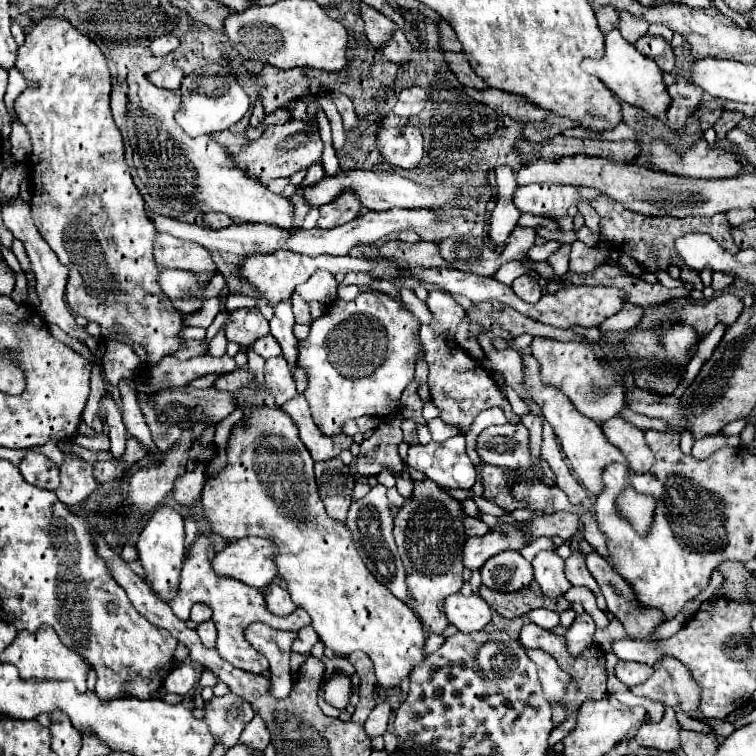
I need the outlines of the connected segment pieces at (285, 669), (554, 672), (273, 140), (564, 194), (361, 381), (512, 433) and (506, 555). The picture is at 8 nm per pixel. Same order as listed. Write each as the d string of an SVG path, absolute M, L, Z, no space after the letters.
M254 623L246 629L246 639L250 641L250 645L254 643L254 649L258 649L270 661L270 693L278 699L288 697L288 693L292 691L290 645L294 641L294 633Z
M528 649L528 653L530 653L530 659L538 665L538 677L540 677L540 683L542 683L542 689L544 689L546 699L552 703L552 711L554 711L552 719L558 725L566 717L566 711L564 711L564 707L558 701L566 693L566 685L570 683L570 675L564 673L558 667L558 663L554 661L554 657L550 657L548 653L538 651L538 649L536 651L530 651Z
M292 119L284 125L270 125L258 141L248 143L240 153L232 155L232 161L240 169L248 171L250 177L254 177L266 185L270 179L290 177L292 173L296 173L300 169L308 169L312 163L320 161L322 147L324 147L324 143L320 141L318 127L314 123L304 123L304 121Z
M532 183L520 185L514 189L512 201L522 213L546 215L552 213L556 219L568 213L568 207L576 205L578 193L572 185L550 185L550 183Z
M364 291L354 301L334 301L320 319L310 325L308 339L300 341L298 363L310 371L310 381L304 397L310 403L312 419L324 435L340 433L340 425L362 415L386 417L400 409L402 391L414 379L418 355L424 353L420 343L420 321L404 309L396 299L380 291Z
M522 423L488 427L478 435L476 451L484 463L526 471L530 465L528 429Z
M502 551L490 557L482 573L482 583L494 591L520 591L532 581L532 565L518 551Z

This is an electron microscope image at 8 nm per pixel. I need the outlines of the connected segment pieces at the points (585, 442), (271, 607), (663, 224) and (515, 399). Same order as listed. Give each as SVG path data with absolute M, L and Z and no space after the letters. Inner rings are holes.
M522 357L522 361L524 361L524 375L526 375L526 379L524 379L526 391L534 397L534 401L542 409L542 415L552 425L552 429L556 433L556 439L558 439L558 443L560 443L566 459L570 461L570 467L576 473L580 485L586 487L594 497L598 497L604 491L602 471L610 463L624 463L624 465L628 465L626 459L622 457L622 453L620 453L618 447L614 447L612 443L608 443L608 439L602 433L602 429L598 427L598 423L590 421L588 417L582 417L574 409L574 405L570 405L570 401L566 399L566 395L562 395L562 391L558 391L554 387L548 387L548 385L542 385L542 381L538 377L538 363L532 357Z
M270 583L270 587L266 587L264 591L264 599L266 599L266 607L272 615L290 615L296 605L294 601L290 599L290 593L286 589L282 589L278 583Z
M600 193L596 199L590 201L590 205L596 209L596 213L600 215L600 235L614 247L618 247L618 251L634 257L640 265L646 267L646 271L660 271L660 269L668 269L674 265L674 261L678 261L680 267L680 279L684 283L692 283L696 289L704 289L704 283L698 275L698 271L686 267L686 263L682 261L682 257L674 251L674 239L680 237L682 233L710 233L710 237L720 243L722 249L728 249L728 253L738 253L738 245L732 239L732 227L726 219L724 213L718 213L710 219L708 217L690 216L684 219L676 219L676 217L651 217L634 213L625 209L620 203L608 198L604 193Z
M506 383L505 388L507 393L506 398L512 407L512 411L520 417L526 415L529 411L523 399L521 399L520 396Z

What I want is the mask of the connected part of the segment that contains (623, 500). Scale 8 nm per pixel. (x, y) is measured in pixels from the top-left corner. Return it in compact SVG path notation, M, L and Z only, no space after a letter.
M626 483L624 491L616 497L616 509L622 519L626 519L638 535L646 535L654 521L656 499L652 495L636 493L630 483Z

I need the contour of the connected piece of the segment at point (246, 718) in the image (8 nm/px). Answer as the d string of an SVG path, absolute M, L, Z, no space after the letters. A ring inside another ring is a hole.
M234 693L212 697L210 701L206 701L204 711L204 719L214 737L214 743L222 745L224 749L230 749L238 743L242 729L254 717L254 711L248 703L244 703L240 709L234 709Z

